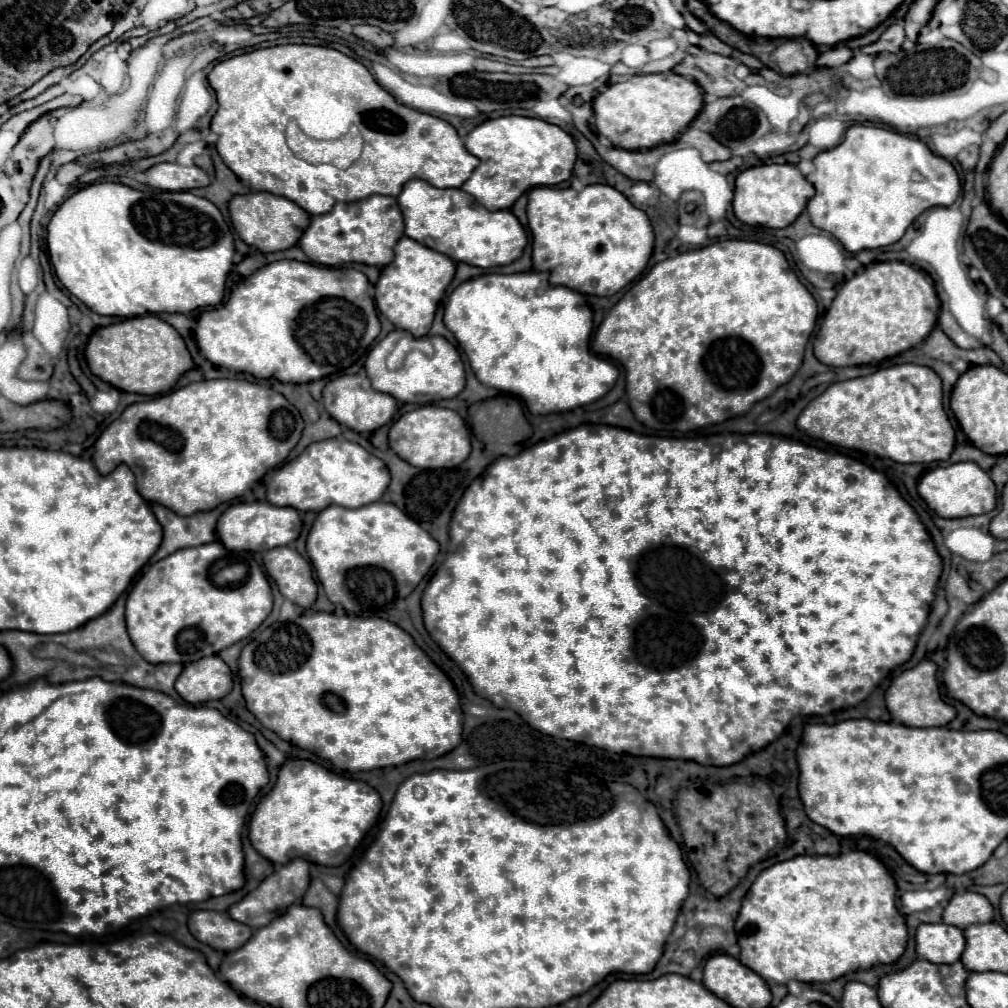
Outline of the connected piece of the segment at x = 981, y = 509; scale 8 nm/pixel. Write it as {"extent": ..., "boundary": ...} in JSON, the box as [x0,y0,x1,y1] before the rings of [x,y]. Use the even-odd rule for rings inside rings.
{"extent":[917,461,997,519],"boundary":[[[971,461],[965,463],[953,463],[949,467],[935,467],[929,469],[917,485],[919,495],[923,501],[939,515],[947,519],[955,517],[969,517],[969,515],[983,515],[995,509],[997,505],[997,491],[995,485],[991,483],[991,477]]]}

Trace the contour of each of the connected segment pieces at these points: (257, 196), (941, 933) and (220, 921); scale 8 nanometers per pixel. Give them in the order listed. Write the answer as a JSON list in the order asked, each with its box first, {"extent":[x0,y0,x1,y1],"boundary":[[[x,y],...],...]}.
[{"extent":[229,191,311,253],"boundary":[[[251,191],[245,195],[235,195],[229,201],[229,215],[237,235],[247,245],[253,245],[263,253],[273,253],[293,247],[299,241],[299,235],[303,235],[303,231],[307,229],[307,223],[311,219],[309,213],[303,211],[297,203],[291,203],[289,199],[267,191]]]},{"extent":[915,923,965,963],"boundary":[[[923,923],[915,933],[915,951],[931,963],[955,963],[965,947],[965,937],[959,927],[947,923]]]},{"extent":[187,911,253,951],"boundary":[[[193,911],[187,927],[195,939],[219,951],[235,951],[235,947],[247,943],[253,933],[247,925],[219,911]]]}]

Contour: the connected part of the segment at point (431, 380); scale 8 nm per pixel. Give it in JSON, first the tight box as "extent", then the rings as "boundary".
{"extent":[365,329,465,405],"boundary":[[[403,329],[391,331],[367,355],[365,373],[371,379],[371,385],[375,387],[375,391],[383,391],[387,395],[393,395],[401,403],[415,403],[415,405],[427,405],[427,403],[435,403],[435,401],[441,401],[441,399],[451,399],[457,393],[461,393],[461,389],[465,387],[463,361],[459,357],[457,349],[445,337],[429,337],[431,345],[435,347],[431,357],[421,353],[421,351],[411,351],[411,353],[407,353],[407,357],[405,357],[405,361],[399,369],[389,371],[387,365],[385,365],[385,359],[393,351],[395,343],[401,337],[403,337]]]}

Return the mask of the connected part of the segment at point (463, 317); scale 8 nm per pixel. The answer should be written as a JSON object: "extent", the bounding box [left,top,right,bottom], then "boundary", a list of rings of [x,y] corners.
{"extent":[443,271,617,415],"boundary":[[[541,271],[527,273],[485,273],[453,289],[445,303],[443,323],[455,335],[465,351],[475,377],[493,389],[521,397],[533,415],[561,413],[593,403],[609,393],[617,381],[617,367],[587,351],[593,321],[585,295],[569,287],[551,287],[549,275]]]}

